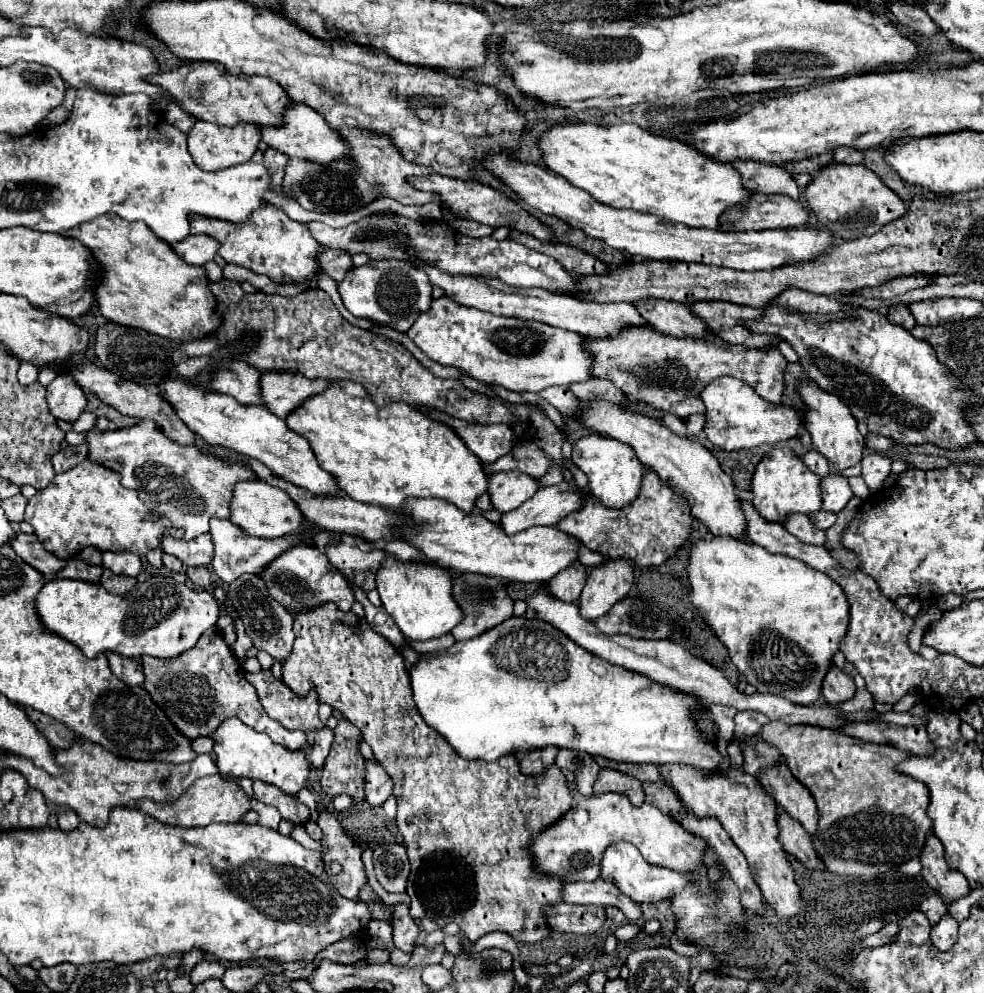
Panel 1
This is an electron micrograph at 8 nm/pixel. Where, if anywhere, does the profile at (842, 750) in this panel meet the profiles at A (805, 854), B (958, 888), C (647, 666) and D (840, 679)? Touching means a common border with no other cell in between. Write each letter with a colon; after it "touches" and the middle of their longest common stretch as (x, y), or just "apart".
A: touches (816, 853)
B: touches (924, 841)
C: touches (804, 723)
D: apart

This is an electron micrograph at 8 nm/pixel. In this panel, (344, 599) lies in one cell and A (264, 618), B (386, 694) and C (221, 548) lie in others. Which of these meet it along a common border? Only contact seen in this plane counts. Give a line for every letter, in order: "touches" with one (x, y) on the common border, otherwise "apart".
A: touches (273, 598)
B: touches (322, 605)
C: touches (279, 555)

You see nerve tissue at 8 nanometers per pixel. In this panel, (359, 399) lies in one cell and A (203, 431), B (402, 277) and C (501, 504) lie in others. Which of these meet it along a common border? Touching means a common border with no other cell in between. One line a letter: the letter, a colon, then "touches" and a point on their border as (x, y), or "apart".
A: touches (313, 453)
B: apart
C: touches (486, 485)

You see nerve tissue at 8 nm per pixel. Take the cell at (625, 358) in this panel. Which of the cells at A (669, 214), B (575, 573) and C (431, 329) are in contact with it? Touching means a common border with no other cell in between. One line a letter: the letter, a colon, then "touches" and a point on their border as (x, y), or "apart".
A: apart
B: apart
C: touches (590, 354)

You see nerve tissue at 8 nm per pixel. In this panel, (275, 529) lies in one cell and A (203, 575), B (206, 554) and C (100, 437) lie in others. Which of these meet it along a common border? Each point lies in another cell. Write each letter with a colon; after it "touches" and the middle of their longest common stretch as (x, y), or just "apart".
A: apart
B: apart
C: touches (232, 494)

